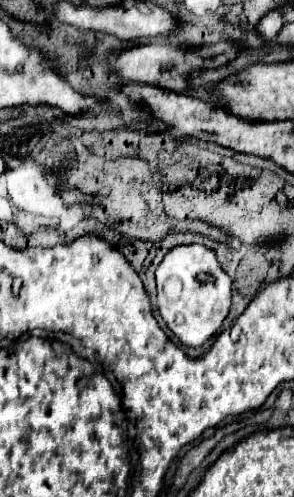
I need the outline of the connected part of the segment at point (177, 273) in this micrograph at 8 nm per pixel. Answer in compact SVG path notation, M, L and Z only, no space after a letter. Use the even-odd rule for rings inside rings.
M202 244L172 248L156 270L156 282L160 316L184 346L202 346L220 330L230 310L232 280L220 268L214 250Z

